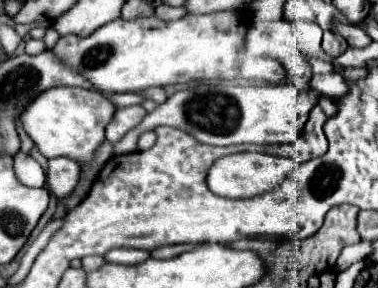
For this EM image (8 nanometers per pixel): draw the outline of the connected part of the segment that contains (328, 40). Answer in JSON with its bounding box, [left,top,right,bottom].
[322,30,348,56]

